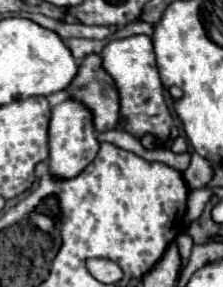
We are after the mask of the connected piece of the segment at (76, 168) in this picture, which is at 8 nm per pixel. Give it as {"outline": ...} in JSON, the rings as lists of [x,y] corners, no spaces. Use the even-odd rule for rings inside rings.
{"outline":[[[71,98],[57,104],[51,112],[51,122],[49,122],[49,170],[51,170],[51,176],[61,178],[61,180],[75,178],[95,158],[97,150],[99,150],[99,142],[97,142],[95,130],[91,130],[91,114],[87,114],[87,110],[83,110],[83,106],[79,106],[79,102],[71,102]]]}

